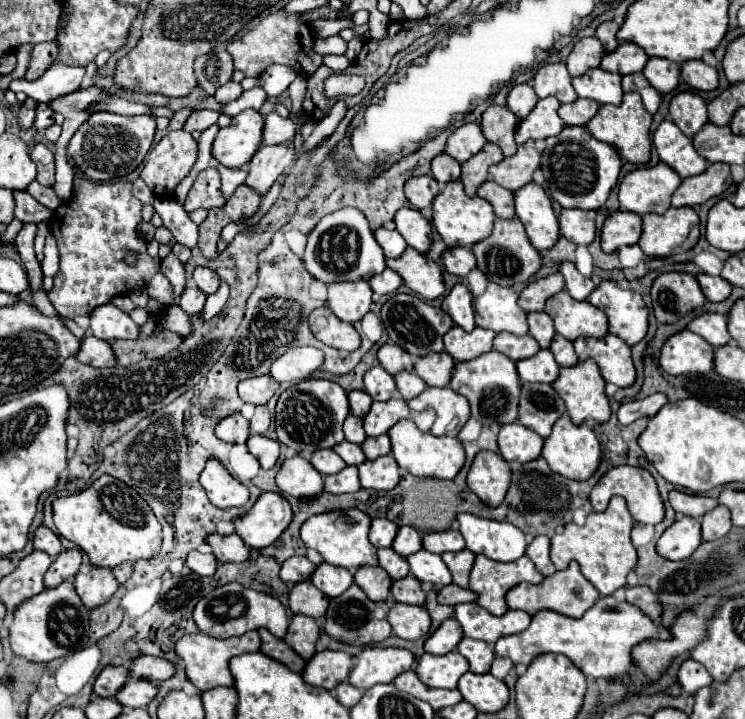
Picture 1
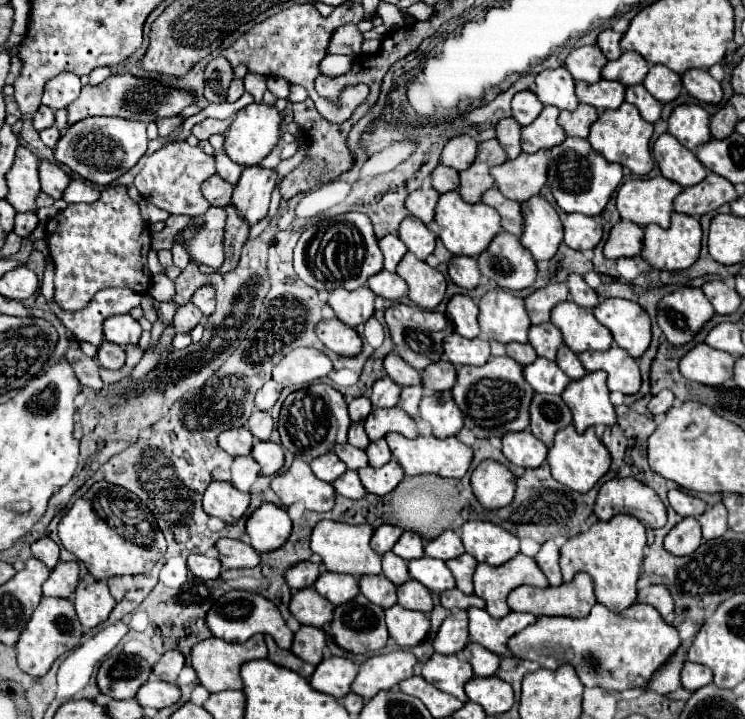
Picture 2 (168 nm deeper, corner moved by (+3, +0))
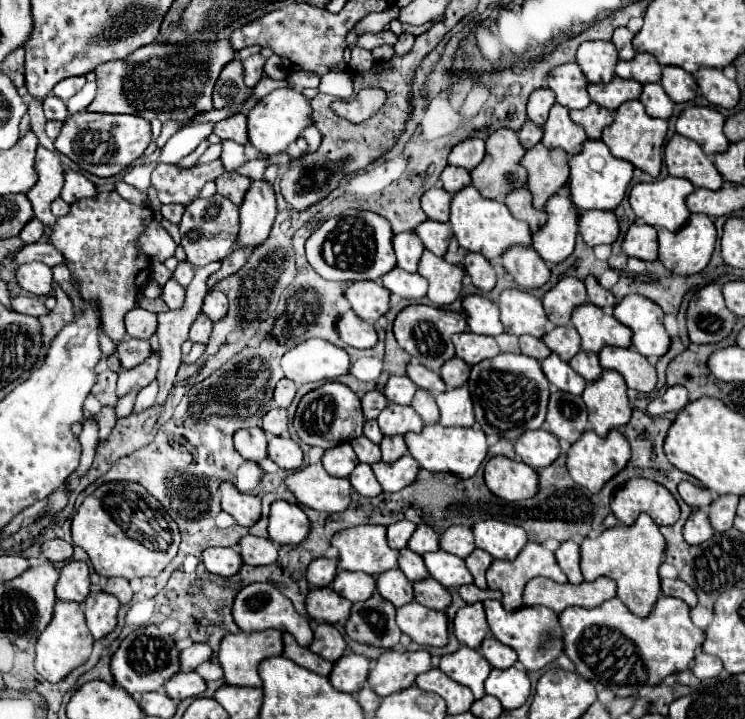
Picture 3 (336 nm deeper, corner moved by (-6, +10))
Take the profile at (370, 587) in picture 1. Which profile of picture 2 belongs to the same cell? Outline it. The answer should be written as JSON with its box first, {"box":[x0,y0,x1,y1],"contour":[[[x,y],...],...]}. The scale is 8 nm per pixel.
{"box":[359,575,397,609],"contour":[[[365,575],[359,579],[361,593],[375,605],[389,609],[397,603],[397,587],[385,575]]]}

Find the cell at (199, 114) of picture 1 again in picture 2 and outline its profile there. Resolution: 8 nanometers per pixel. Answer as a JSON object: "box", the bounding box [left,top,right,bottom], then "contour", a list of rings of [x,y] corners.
{"box":[193,117,233,141],"contour":[[[229,117],[229,119],[225,119],[225,121],[205,119],[205,121],[201,121],[201,123],[197,123],[197,125],[193,127],[193,135],[195,135],[199,141],[209,139],[211,135],[225,135],[231,123],[233,123],[233,117]]]}

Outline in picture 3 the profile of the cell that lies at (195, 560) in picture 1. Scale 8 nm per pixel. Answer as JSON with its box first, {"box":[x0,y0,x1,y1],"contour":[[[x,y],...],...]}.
{"box":[202,547,242,577],"contour":[[[208,547],[202,553],[202,563],[210,573],[228,577],[240,569],[242,557],[232,547]]]}

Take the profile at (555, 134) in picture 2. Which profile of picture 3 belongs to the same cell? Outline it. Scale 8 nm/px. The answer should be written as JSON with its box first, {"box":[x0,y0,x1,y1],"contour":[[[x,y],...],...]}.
{"box":[542,103,588,153],"contour":[[[558,103],[552,105],[550,109],[550,117],[548,121],[544,123],[542,127],[544,131],[544,137],[542,137],[542,143],[548,147],[548,149],[554,149],[554,147],[560,147],[568,153],[578,153],[580,151],[580,145],[588,139],[584,129],[580,129],[570,117],[568,117],[568,109],[560,107]]]}

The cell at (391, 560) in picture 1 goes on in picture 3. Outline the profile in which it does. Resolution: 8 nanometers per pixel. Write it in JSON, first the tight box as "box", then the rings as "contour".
{"box":[398,549,428,583],"contour":[[[410,549],[400,551],[398,563],[400,563],[400,569],[404,571],[404,575],[408,577],[408,581],[412,581],[412,583],[428,577],[428,571],[426,571],[426,565],[424,565],[422,557],[418,553],[412,553]]]}

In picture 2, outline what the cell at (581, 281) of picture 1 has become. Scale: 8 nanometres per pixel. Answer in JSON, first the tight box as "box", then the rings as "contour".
{"box":[567,275,599,309],"contour":[[[569,275],[567,287],[571,293],[571,301],[583,309],[593,309],[599,305],[599,295],[583,281],[581,275]]]}

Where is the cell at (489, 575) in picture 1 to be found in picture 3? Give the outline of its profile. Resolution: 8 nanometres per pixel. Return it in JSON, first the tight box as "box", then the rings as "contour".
{"box":[486,543,566,611],"contour":[[[528,543],[524,553],[513,561],[494,559],[486,573],[488,587],[502,591],[502,605],[510,611],[522,607],[522,591],[532,577],[548,577],[556,583],[566,581],[554,553],[540,543]]]}

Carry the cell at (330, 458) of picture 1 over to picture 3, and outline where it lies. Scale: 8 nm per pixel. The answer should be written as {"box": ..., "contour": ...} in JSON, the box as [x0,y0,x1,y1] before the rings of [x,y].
{"box":[322,441,358,477],"contour":[[[348,441],[328,449],[322,457],[324,469],[334,477],[348,477],[354,471],[356,463],[358,463],[358,457]]]}

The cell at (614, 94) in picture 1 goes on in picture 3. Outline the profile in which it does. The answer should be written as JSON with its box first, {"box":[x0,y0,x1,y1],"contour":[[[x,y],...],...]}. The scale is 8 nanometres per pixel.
{"box":[588,77,642,111],"contour":[[[614,77],[608,83],[588,85],[588,95],[590,95],[590,99],[594,103],[614,111],[622,103],[626,103],[630,99],[638,99],[640,97],[640,89],[642,89],[642,85],[636,83],[636,81],[624,81],[622,77]]]}

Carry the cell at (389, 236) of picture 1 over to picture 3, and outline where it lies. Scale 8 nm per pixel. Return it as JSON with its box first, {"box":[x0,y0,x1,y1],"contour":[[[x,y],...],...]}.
{"box":[392,233,424,273],"contour":[[[398,233],[392,237],[392,245],[394,245],[396,257],[398,257],[398,267],[402,267],[404,271],[416,273],[418,259],[424,251],[420,237],[416,233]]]}

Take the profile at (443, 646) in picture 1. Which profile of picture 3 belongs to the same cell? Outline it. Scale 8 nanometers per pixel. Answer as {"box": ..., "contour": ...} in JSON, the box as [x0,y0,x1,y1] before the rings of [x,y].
{"box":[452,603,488,649],"contour":[[[472,603],[472,605],[458,609],[458,613],[452,621],[452,629],[454,629],[456,639],[462,645],[476,649],[488,633],[488,623],[486,623],[482,603]]]}

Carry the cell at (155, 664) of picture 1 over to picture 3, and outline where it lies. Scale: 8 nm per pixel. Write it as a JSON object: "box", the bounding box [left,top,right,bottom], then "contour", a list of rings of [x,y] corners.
{"box":[180,643,212,671],"contour":[[[194,643],[188,649],[180,651],[180,671],[194,671],[200,663],[208,661],[212,655],[212,649],[204,643]]]}

